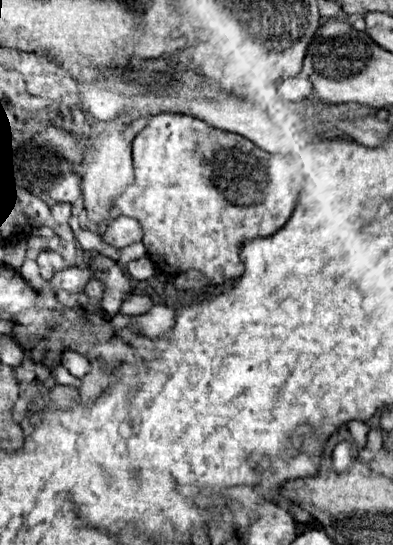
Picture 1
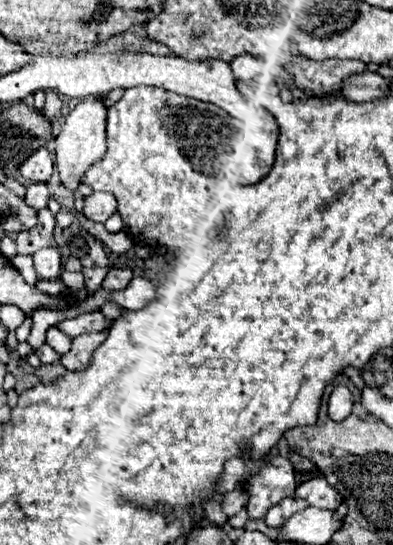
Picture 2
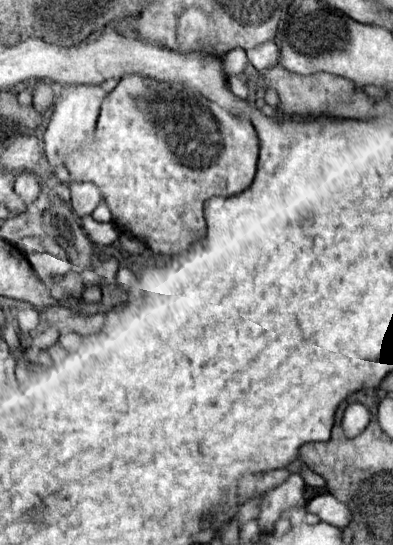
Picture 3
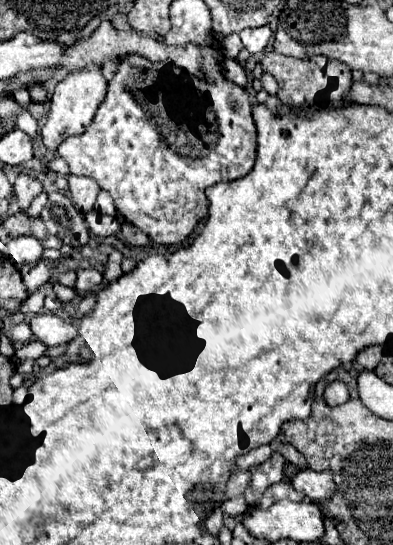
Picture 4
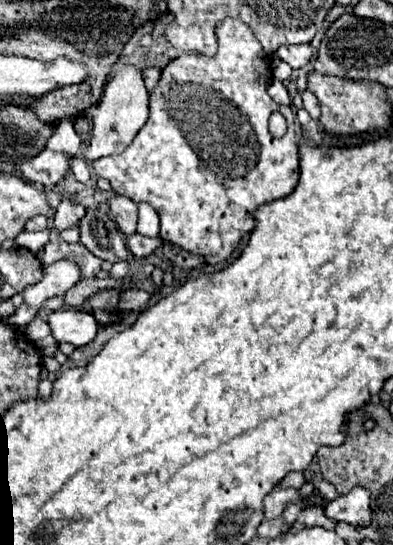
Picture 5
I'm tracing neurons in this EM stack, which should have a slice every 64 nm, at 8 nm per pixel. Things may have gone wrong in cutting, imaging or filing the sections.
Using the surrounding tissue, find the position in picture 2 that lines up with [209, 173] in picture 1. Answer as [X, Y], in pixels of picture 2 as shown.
[183, 143]

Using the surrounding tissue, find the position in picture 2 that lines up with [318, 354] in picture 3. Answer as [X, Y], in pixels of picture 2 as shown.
[302, 338]

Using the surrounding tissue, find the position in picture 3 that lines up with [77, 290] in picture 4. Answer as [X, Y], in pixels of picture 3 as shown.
[101, 305]

